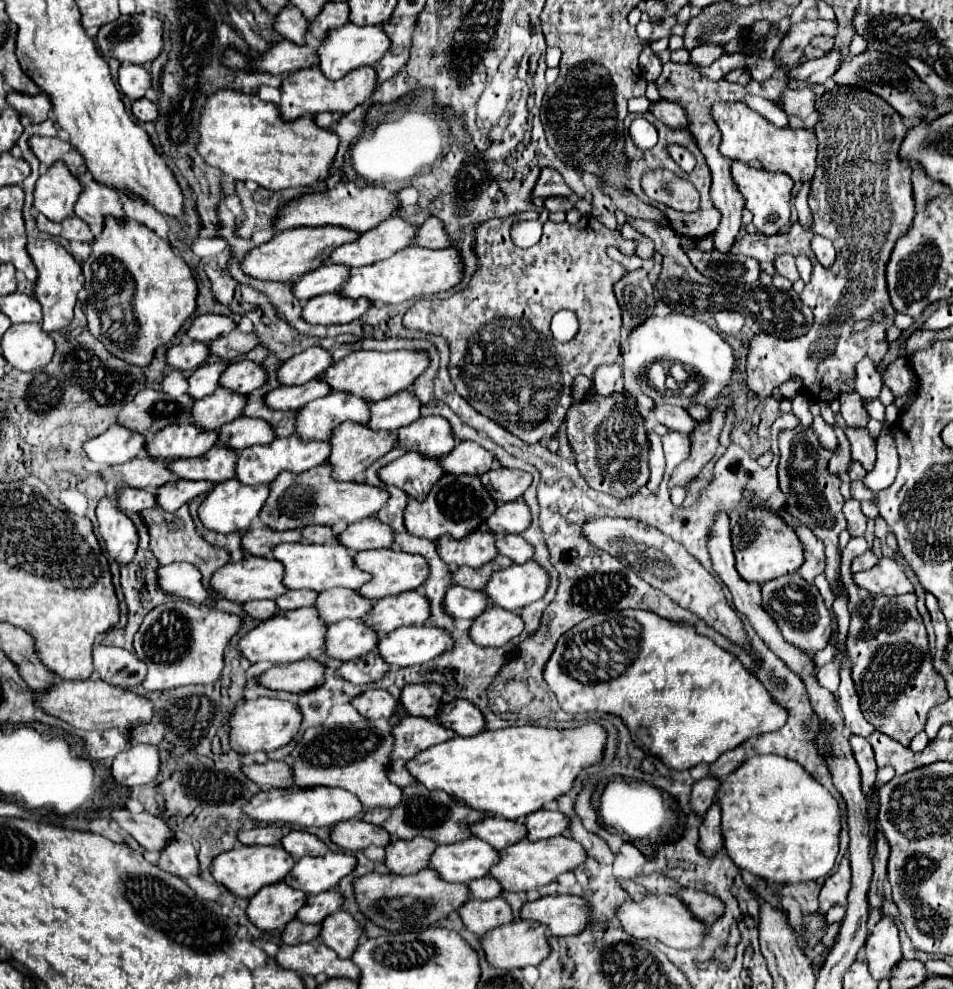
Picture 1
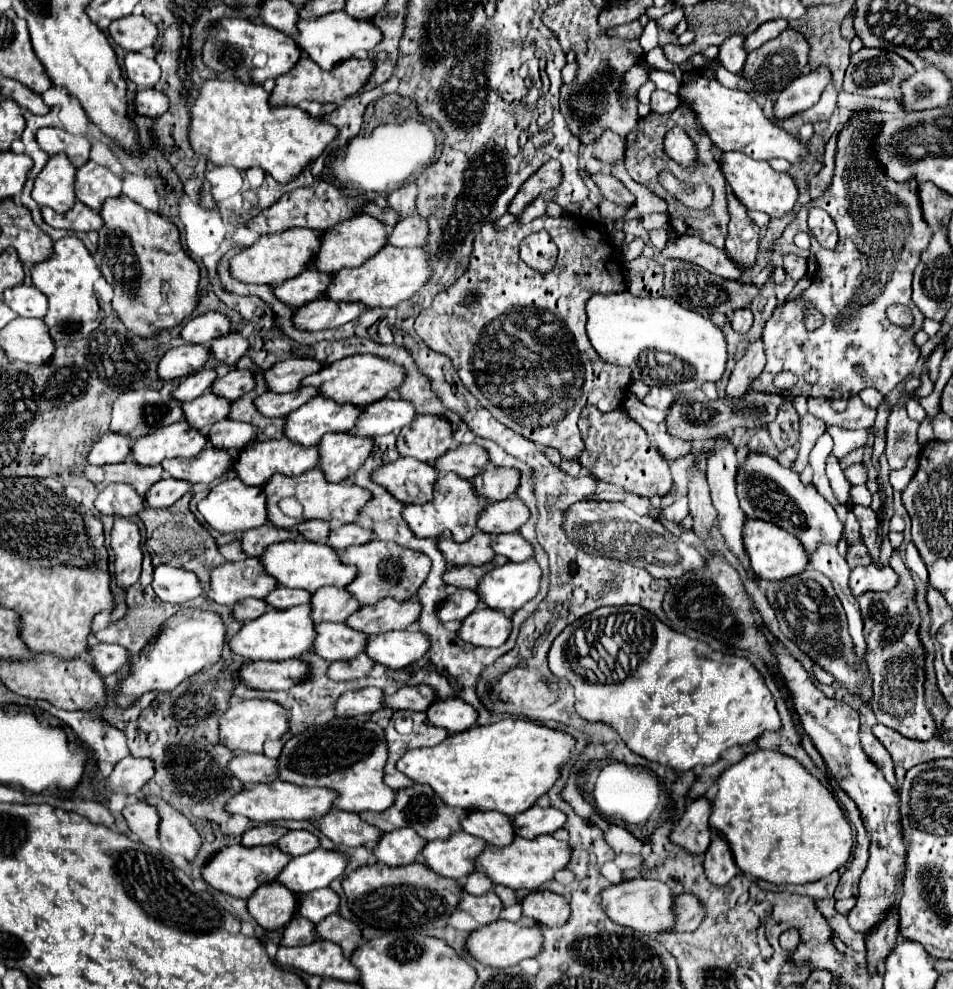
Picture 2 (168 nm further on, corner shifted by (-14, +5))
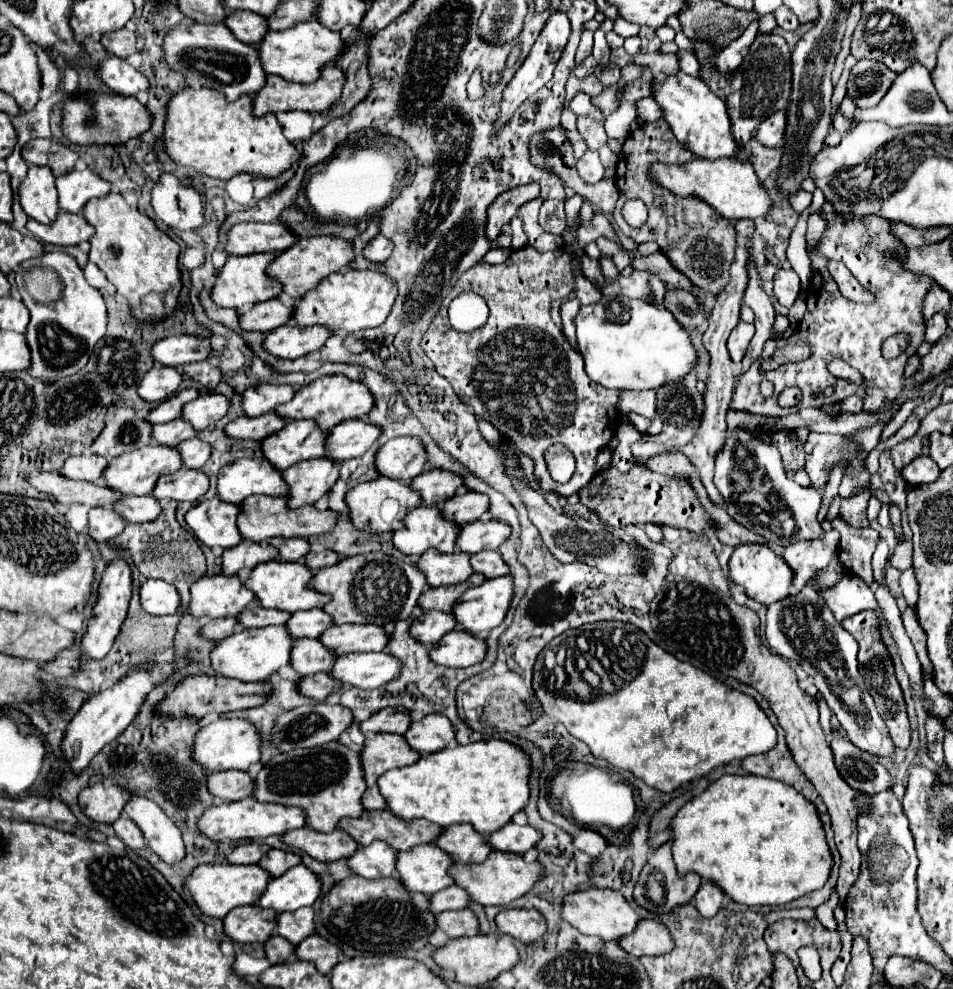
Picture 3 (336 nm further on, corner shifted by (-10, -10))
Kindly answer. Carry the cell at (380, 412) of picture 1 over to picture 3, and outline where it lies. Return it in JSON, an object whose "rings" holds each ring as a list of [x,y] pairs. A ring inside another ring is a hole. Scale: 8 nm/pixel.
{"rings":[[[344,420],[344,424],[336,424],[336,428],[328,432],[326,458],[344,462],[362,456],[378,440],[378,436],[380,430],[364,420]]]}

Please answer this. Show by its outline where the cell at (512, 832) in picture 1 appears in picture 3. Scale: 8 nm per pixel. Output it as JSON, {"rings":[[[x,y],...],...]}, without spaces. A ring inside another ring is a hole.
{"rings":[[[452,824],[448,828],[442,828],[436,846],[448,856],[452,856],[454,862],[462,864],[484,862],[484,858],[488,858],[488,854],[492,852],[486,844],[486,836],[472,830],[470,824]]]}

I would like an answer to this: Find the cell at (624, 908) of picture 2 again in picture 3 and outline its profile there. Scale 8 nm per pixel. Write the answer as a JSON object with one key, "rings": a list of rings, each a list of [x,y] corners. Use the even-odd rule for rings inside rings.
{"rings":[[[586,888],[586,890],[578,890],[578,892],[564,896],[560,918],[564,922],[568,922],[572,928],[576,928],[578,932],[582,932],[586,936],[598,936],[608,942],[622,938],[624,934],[632,932],[638,924],[638,914],[630,908],[630,904],[622,896],[622,892],[610,890],[610,888],[606,888],[606,890]]]}

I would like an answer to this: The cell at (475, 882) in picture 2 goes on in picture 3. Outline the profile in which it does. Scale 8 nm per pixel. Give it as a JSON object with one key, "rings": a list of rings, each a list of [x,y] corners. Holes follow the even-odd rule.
{"rings":[[[448,886],[448,888],[444,888],[444,890],[430,896],[430,908],[436,914],[440,914],[444,910],[466,908],[468,902],[470,902],[470,898],[460,886]]]}

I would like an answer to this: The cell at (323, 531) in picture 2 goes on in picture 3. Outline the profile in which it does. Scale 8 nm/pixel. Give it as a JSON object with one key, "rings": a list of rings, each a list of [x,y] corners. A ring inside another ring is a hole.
{"rings":[[[272,538],[268,540],[278,550],[278,560],[288,560],[288,562],[302,562],[304,556],[310,550],[310,544],[306,538]]]}

